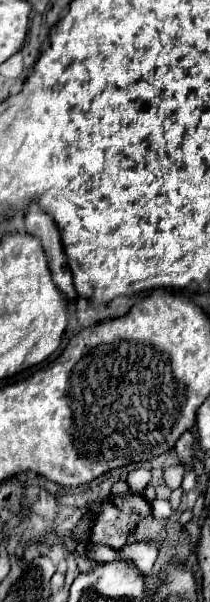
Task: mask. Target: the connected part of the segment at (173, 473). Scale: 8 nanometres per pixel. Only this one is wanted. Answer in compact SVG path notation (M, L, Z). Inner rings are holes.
M171 465L165 469L165 483L171 487L171 489L177 489L181 487L181 479L183 479L183 465Z

